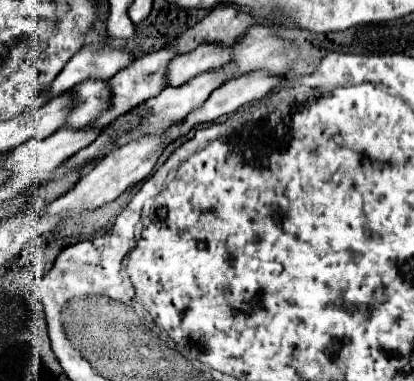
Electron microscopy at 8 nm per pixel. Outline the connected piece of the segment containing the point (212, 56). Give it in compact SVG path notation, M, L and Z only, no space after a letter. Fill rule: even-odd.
M200 45L192 53L174 57L164 73L166 87L180 87L194 79L196 75L208 73L212 69L222 67L230 61L230 49L226 47L214 47L214 45Z

